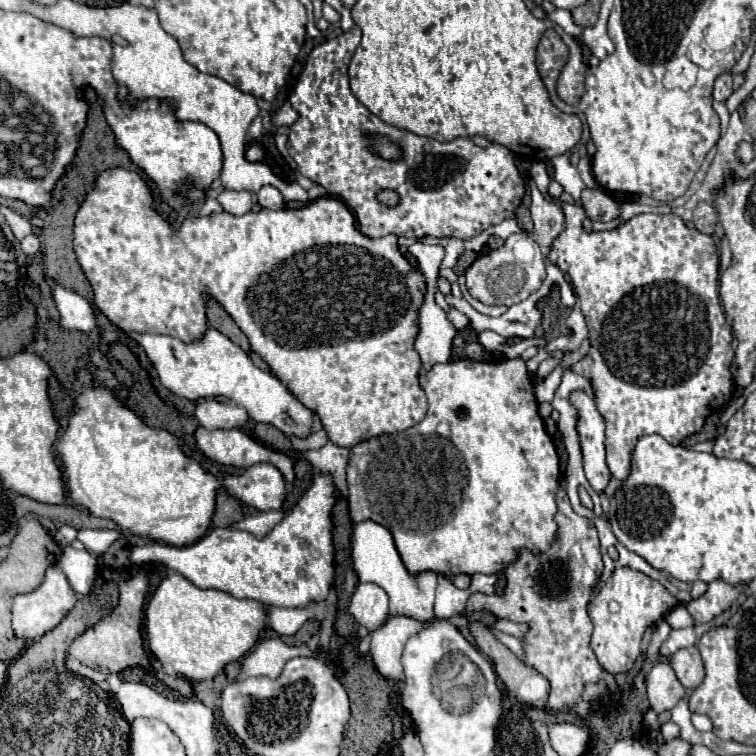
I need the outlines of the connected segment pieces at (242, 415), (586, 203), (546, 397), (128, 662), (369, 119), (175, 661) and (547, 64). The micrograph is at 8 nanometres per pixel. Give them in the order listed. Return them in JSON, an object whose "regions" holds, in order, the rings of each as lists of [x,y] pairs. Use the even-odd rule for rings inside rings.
{"regions":[[[[201,400],[195,410],[195,418],[203,428],[215,430],[215,428],[243,428],[247,422],[245,408],[237,404],[223,404],[217,400]]],[[[601,188],[583,190],[581,202],[583,202],[583,210],[589,220],[611,222],[611,220],[619,218],[619,214],[621,214],[619,204],[609,194],[605,194]]],[[[559,366],[559,368],[555,368],[541,384],[535,384],[535,398],[537,398],[539,402],[551,402],[551,400],[553,400],[553,394],[555,394],[555,390],[557,390],[559,384],[561,384],[563,372],[565,372],[565,368]]],[[[135,572],[133,576],[119,580],[119,604],[117,608],[99,620],[95,626],[85,630],[71,646],[69,646],[69,656],[77,658],[85,666],[93,670],[103,670],[103,672],[121,672],[129,666],[143,666],[151,668],[149,658],[143,648],[143,636],[141,636],[141,616],[143,616],[143,604],[145,604],[145,592],[149,588],[149,580],[143,572]]],[[[353,26],[349,32],[341,34],[335,40],[323,42],[309,54],[305,68],[289,96],[289,104],[299,114],[297,122],[291,126],[287,150],[291,158],[297,162],[303,176],[323,186],[331,196],[341,198],[353,212],[359,222],[359,230],[369,238],[381,238],[387,234],[409,236],[409,238],[425,238],[425,236],[447,236],[447,238],[471,238],[481,234],[493,224],[499,224],[505,218],[513,218],[515,210],[525,194],[523,178],[515,166],[513,154],[509,148],[501,144],[491,144],[487,148],[479,148],[471,138],[455,138],[449,142],[437,142],[433,138],[417,136],[409,130],[399,130],[375,114],[371,114],[349,90],[347,64],[355,48],[361,42],[361,30]],[[365,134],[385,134],[393,142],[399,144],[403,156],[397,162],[383,160],[367,150]],[[383,188],[397,190],[401,202],[397,208],[387,208],[377,200],[377,192]]],[[[181,574],[167,576],[145,610],[149,650],[191,682],[215,678],[225,664],[241,660],[265,630],[265,604],[239,600],[221,590],[201,590]]],[[[549,28],[543,34],[541,42],[539,42],[539,48],[537,48],[537,68],[539,68],[539,74],[541,74],[547,90],[549,90],[551,102],[561,112],[565,112],[567,104],[555,92],[557,78],[559,78],[559,74],[563,70],[563,40],[557,36],[557,32],[553,28]]]]}

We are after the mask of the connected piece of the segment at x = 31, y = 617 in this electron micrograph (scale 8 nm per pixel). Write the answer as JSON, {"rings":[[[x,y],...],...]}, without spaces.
{"rings":[[[59,564],[49,566],[43,584],[35,592],[15,596],[15,602],[13,602],[13,632],[15,632],[15,636],[25,642],[27,640],[37,642],[43,634],[53,630],[67,616],[67,612],[75,606],[75,602],[77,602],[77,596],[73,592],[73,588],[69,586],[67,576],[61,572]]]}

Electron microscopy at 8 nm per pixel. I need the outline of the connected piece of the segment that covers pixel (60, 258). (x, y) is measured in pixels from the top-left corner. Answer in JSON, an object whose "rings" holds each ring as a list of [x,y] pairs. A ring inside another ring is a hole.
{"rings":[[[85,88],[85,98],[87,98],[87,104],[89,104],[87,126],[81,134],[79,148],[75,152],[73,164],[67,168],[67,172],[57,180],[57,184],[53,188],[51,208],[47,210],[49,218],[45,220],[45,228],[43,228],[41,254],[43,254],[43,266],[45,266],[47,276],[51,276],[57,284],[61,284],[69,290],[75,290],[77,294],[81,294],[83,298],[93,302],[93,288],[91,288],[89,280],[83,276],[83,270],[81,270],[81,266],[75,258],[75,252],[73,252],[73,220],[75,220],[75,214],[77,214],[77,210],[83,202],[83,196],[93,190],[95,178],[107,168],[115,168],[115,166],[129,168],[131,160],[129,160],[127,152],[117,146],[115,134],[109,128],[107,120],[103,118],[103,108],[99,104],[97,94],[93,92],[93,88]]]}

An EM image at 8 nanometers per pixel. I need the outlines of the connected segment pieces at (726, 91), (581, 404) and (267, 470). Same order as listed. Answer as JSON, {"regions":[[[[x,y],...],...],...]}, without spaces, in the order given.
{"regions":[[[[721,74],[715,80],[715,88],[713,88],[713,98],[717,102],[727,102],[727,98],[731,96],[733,86],[731,86],[731,74]]],[[[573,392],[571,402],[579,410],[579,434],[585,458],[585,474],[591,488],[597,494],[603,494],[609,486],[611,472],[605,462],[605,422],[597,412],[595,398],[585,392]]],[[[255,464],[241,476],[223,480],[227,492],[261,512],[279,510],[285,500],[285,478],[273,464]]]]}

